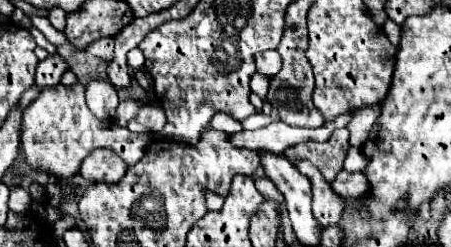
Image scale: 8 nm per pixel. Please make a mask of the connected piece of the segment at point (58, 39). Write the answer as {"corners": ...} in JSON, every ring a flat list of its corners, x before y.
{"corners":[[32,18,32,24,54,44,54,46,62,46,64,42,66,42,66,36,64,36,64,32,60,32,60,30,56,30,46,18]]}

